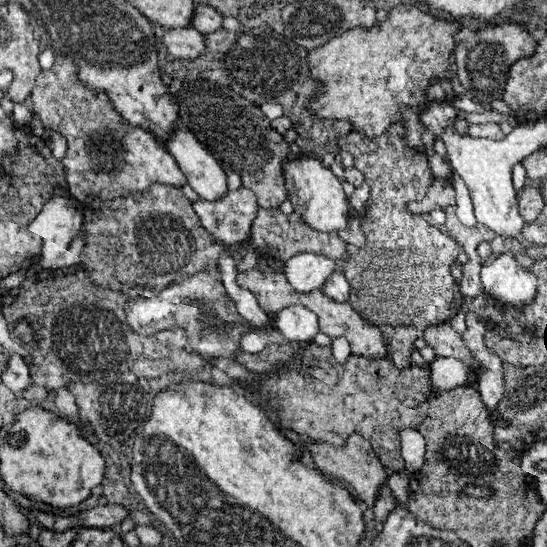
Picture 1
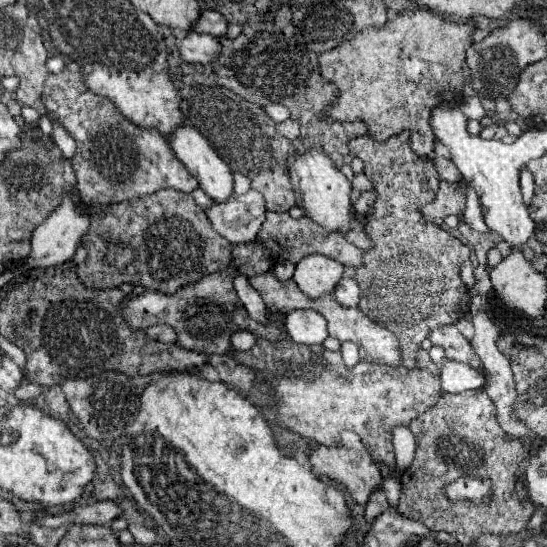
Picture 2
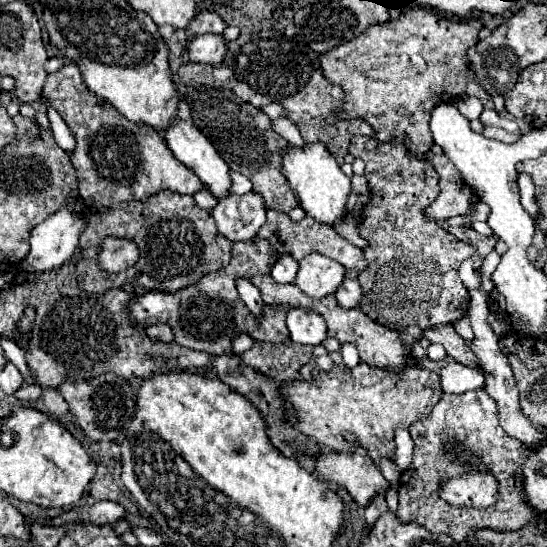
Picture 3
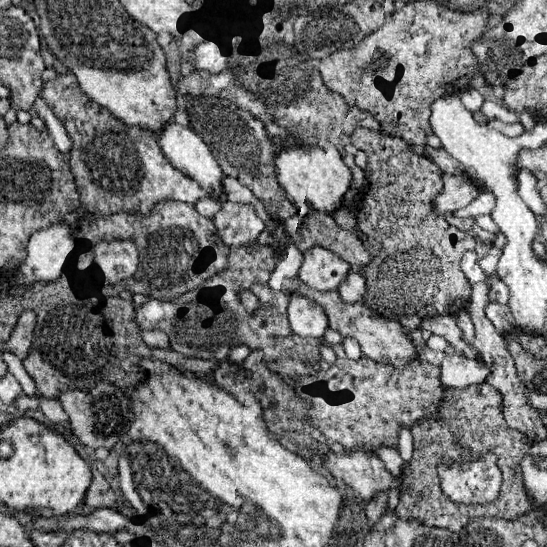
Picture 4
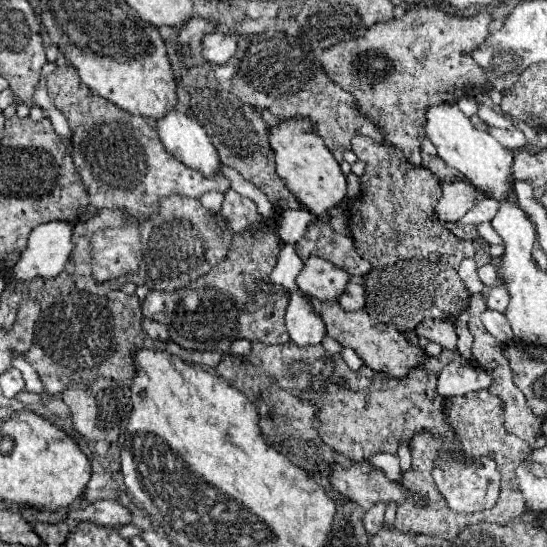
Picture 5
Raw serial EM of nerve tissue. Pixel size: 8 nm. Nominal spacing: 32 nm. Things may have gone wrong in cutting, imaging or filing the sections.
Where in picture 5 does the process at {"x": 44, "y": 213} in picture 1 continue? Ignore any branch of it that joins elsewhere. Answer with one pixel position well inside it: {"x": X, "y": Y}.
{"x": 51, "y": 244}

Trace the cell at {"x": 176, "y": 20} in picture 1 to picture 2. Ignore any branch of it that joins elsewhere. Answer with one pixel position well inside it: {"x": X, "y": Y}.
{"x": 168, "y": 5}

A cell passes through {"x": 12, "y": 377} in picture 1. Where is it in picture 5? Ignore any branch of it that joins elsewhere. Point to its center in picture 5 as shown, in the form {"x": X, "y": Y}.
{"x": 13, "y": 383}

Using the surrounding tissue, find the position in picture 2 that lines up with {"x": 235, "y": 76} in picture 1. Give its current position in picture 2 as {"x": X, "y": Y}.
{"x": 244, "y": 80}

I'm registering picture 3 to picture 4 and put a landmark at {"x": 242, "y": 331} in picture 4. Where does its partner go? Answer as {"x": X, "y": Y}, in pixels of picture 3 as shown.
{"x": 244, "y": 323}

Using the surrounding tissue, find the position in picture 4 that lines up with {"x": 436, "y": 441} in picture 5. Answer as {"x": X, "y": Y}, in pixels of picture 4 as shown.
{"x": 438, "y": 433}

